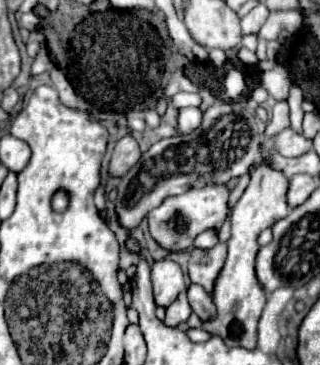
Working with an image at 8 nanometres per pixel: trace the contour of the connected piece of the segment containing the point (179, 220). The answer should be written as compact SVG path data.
M205 186L205 188L191 188L179 196L165 198L157 208L153 208L147 214L151 236L167 250L167 252L179 252L189 246L193 246L193 240L197 234L201 234L205 228L221 228L223 220L227 218L227 202L229 202L229 190L227 186Z

